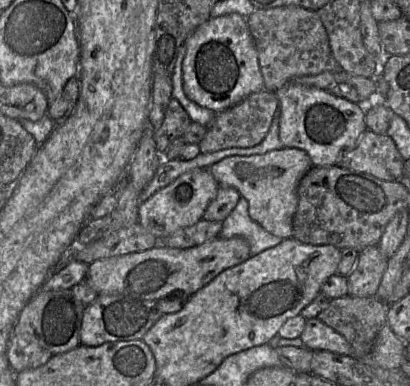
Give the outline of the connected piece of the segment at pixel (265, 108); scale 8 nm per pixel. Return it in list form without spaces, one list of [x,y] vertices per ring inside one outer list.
[[[264,88],[218,113],[209,125],[206,135],[199,143],[200,153],[216,152],[229,148],[248,148],[259,144],[270,129],[274,114],[278,110],[278,104],[279,101],[275,92]]]

